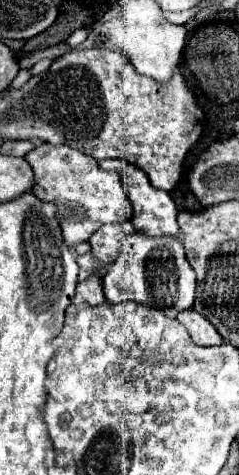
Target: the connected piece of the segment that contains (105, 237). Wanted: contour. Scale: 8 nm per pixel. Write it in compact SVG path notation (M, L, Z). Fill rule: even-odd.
M111 223L111 225L103 225L99 227L91 239L89 239L89 245L91 245L91 253L95 255L95 259L99 259L101 263L113 263L117 259L117 255L121 253L121 247L123 247L123 239L125 239L125 233L123 233L123 227L117 225L117 223Z

